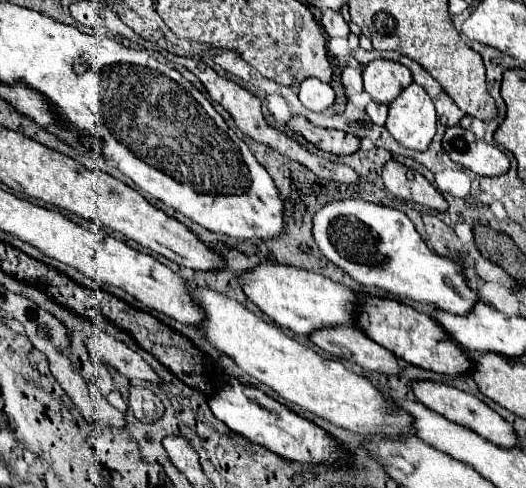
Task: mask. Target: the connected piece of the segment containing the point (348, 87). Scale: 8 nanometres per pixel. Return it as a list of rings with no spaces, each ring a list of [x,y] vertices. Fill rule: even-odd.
[[[347,65],[343,69],[343,87],[347,91],[347,97],[353,93],[363,91],[363,81],[361,81],[361,67],[359,65]]]

